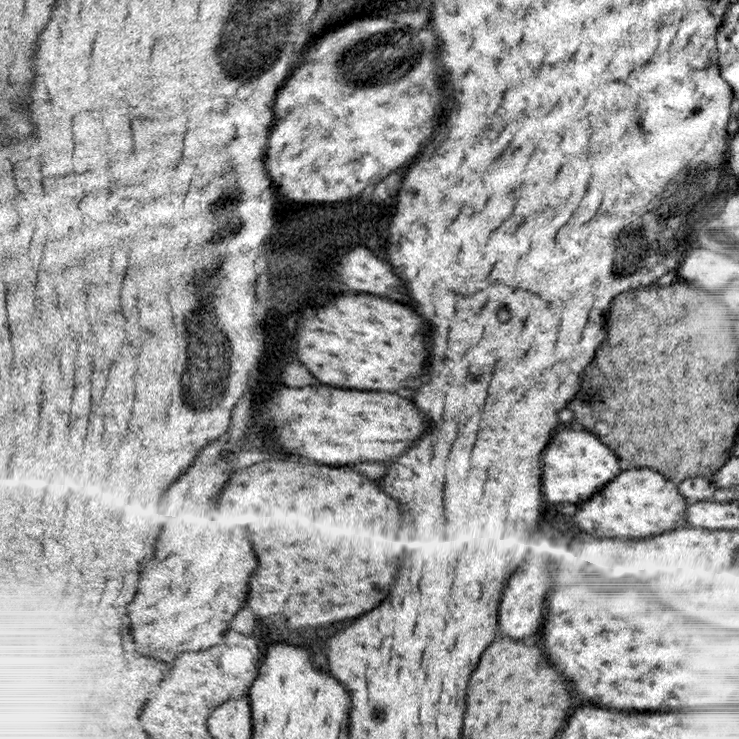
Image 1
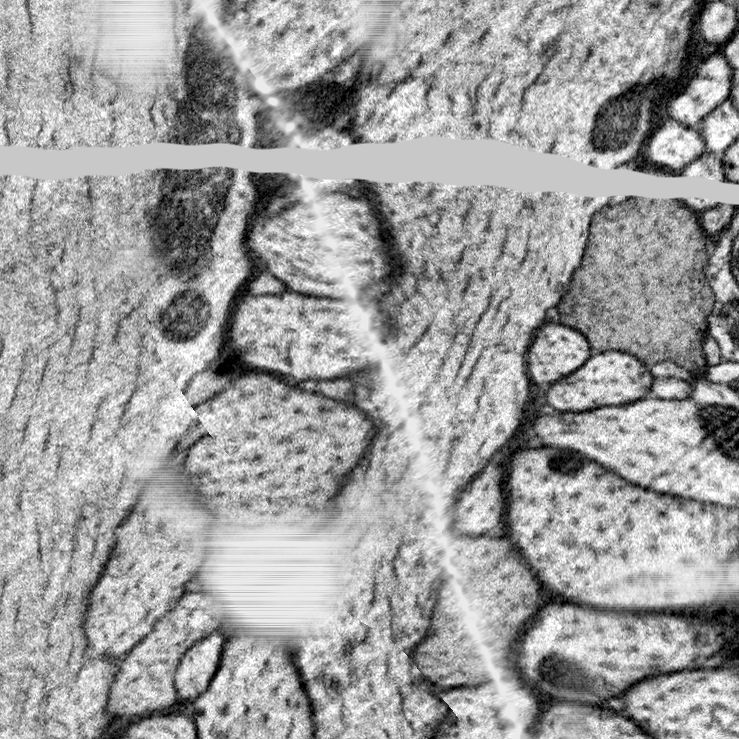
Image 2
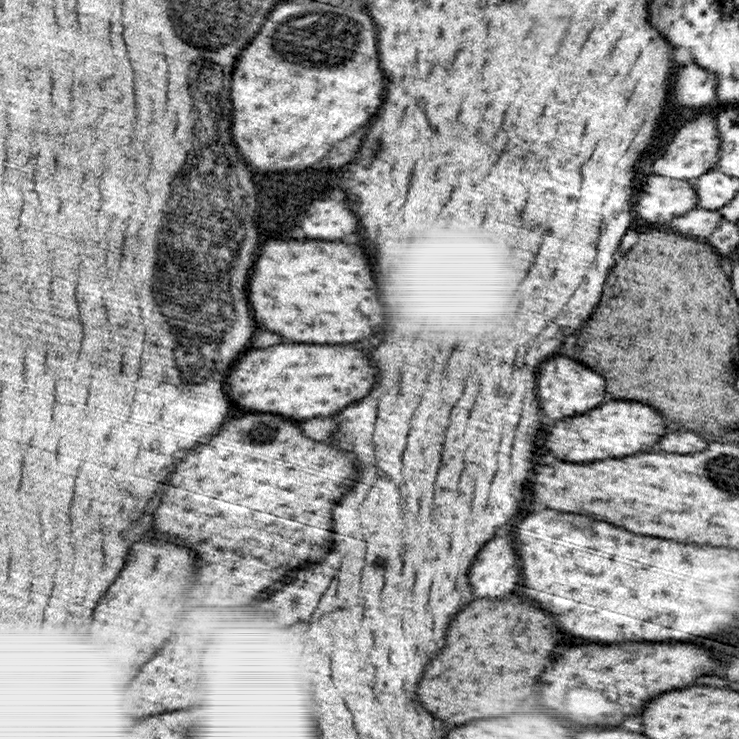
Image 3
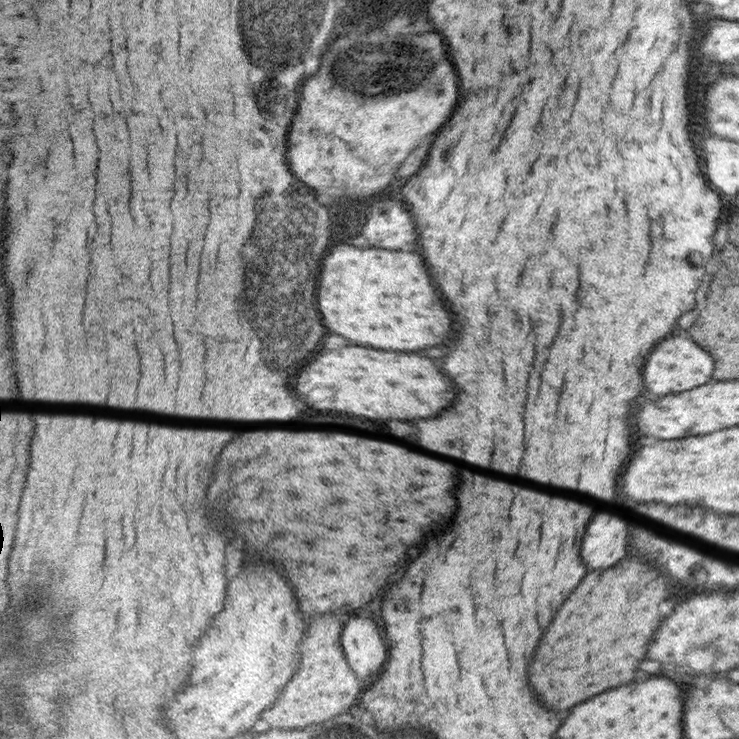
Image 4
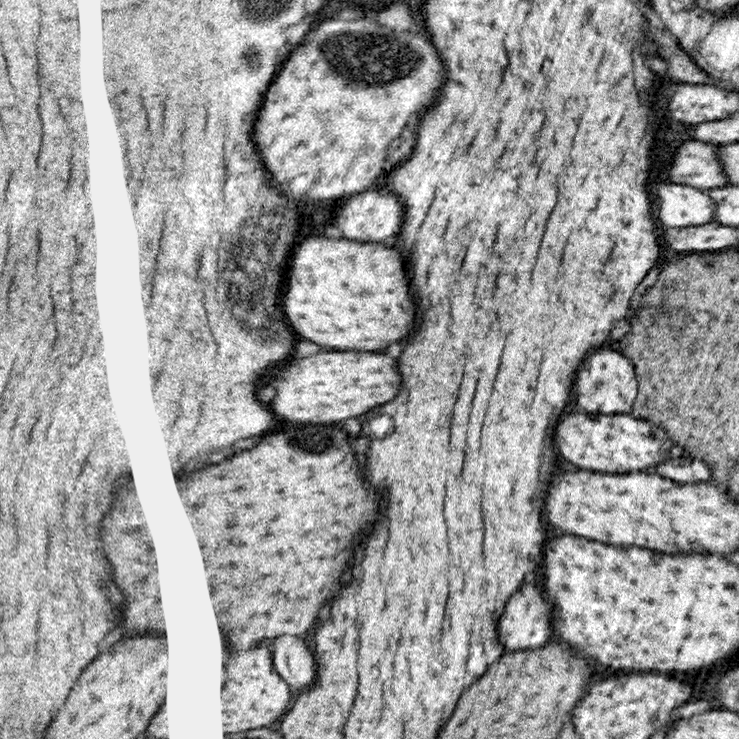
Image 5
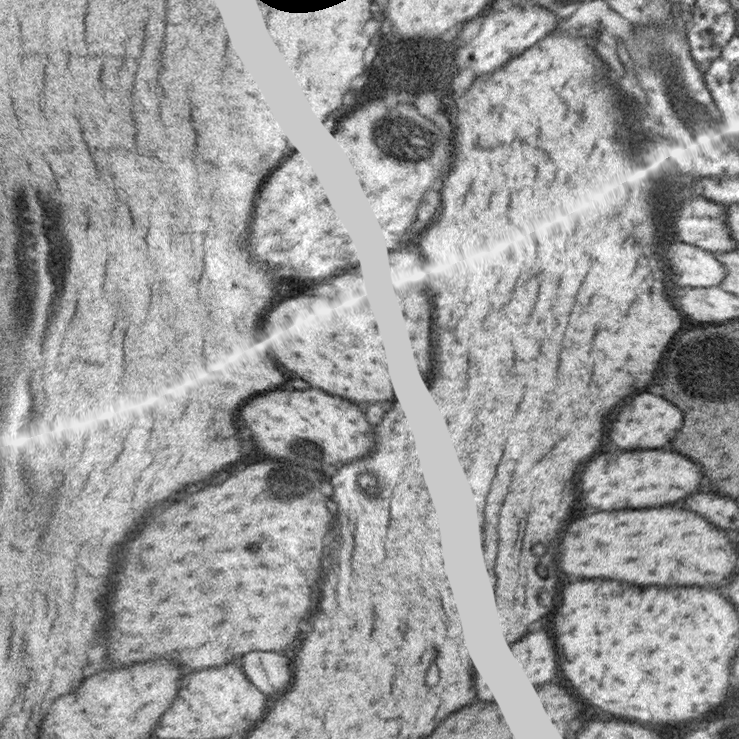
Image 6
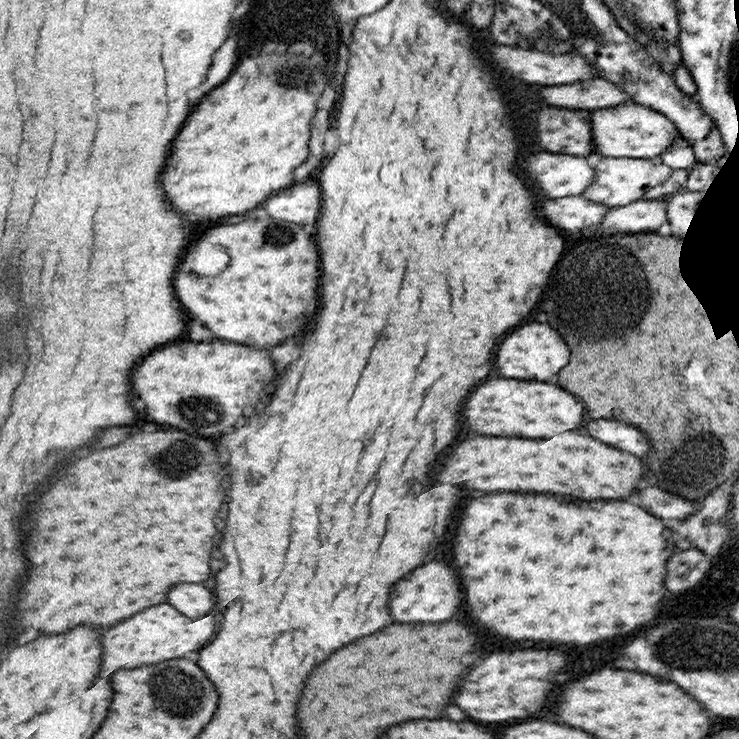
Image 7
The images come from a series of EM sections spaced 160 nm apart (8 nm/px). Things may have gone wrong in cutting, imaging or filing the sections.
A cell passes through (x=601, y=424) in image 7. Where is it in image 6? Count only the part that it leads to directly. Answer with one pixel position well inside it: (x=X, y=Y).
(x=726, y=512)

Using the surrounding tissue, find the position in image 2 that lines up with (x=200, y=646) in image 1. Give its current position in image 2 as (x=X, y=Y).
(x=160, y=612)

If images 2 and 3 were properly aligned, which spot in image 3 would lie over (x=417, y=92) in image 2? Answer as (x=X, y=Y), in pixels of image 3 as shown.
(x=424, y=174)

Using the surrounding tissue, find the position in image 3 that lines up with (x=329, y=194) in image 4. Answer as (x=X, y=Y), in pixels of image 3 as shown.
(x=261, y=175)

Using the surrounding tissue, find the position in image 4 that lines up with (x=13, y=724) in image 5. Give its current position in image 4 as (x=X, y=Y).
(x=113, y=689)

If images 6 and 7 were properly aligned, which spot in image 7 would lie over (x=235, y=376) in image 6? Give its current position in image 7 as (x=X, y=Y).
(x=146, y=328)

